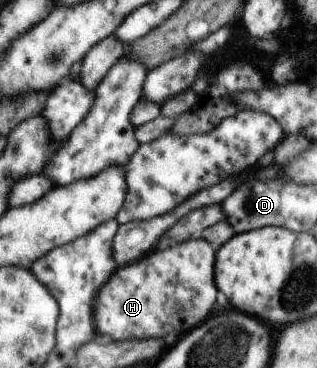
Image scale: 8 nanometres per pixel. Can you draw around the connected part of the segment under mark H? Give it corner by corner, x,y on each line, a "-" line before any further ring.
203,238
174,243
132,265
118,269
100,289
95,300
94,322
98,334
109,335
113,341
128,339
164,339
170,333
184,333
202,323
210,309
217,305
215,285
215,250

